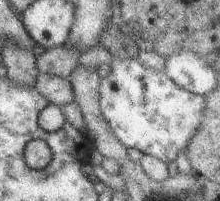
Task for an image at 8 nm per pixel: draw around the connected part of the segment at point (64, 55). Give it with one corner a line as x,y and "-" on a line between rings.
60,45
47,50
38,50
35,62
40,74
67,78
79,65
80,56
77,50
68,50

